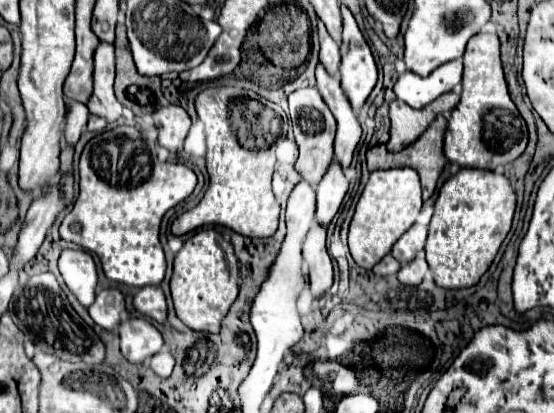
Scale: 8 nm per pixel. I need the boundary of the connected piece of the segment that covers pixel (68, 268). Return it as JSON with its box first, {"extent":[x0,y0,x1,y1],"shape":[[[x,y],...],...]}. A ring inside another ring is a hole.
{"extent":[59,249,97,307],"shape":[[[65,249],[59,257],[59,271],[69,291],[79,299],[83,307],[89,307],[91,301],[95,301],[97,287],[97,267],[93,257],[81,249]]]}

